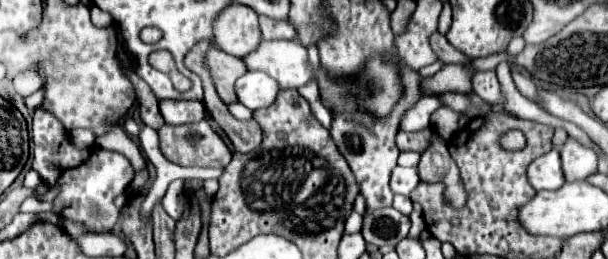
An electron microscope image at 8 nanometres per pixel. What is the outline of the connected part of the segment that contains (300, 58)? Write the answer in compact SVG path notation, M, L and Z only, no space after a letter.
M298 39L262 41L260 47L242 61L248 71L264 71L270 75L280 89L302 87L312 77L312 67Z

